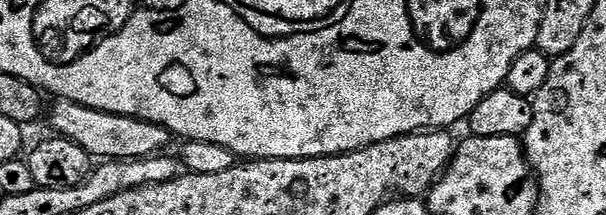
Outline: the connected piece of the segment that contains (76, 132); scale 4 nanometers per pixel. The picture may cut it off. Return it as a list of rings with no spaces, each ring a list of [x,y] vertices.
[[[57,99],[54,106],[50,108],[48,117],[59,137],[74,140],[80,147],[86,148],[88,154],[100,160],[115,160],[115,159],[134,159],[146,158],[152,155],[161,153],[162,148],[166,147],[172,141],[172,135],[164,126],[156,125],[150,121],[142,121],[136,117],[126,117],[121,114],[106,113],[100,109],[86,108],[85,105],[80,105],[74,101],[66,101]]]

